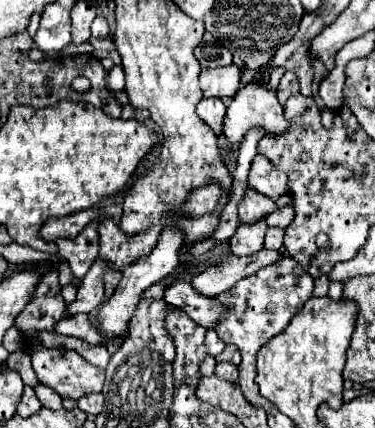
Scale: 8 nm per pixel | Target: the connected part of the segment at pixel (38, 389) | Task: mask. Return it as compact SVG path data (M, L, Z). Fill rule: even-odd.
M35 384L33 390L35 390L35 394L37 394L37 398L41 400L43 406L47 406L47 408L61 408L61 396L55 390L51 390L49 386Z

